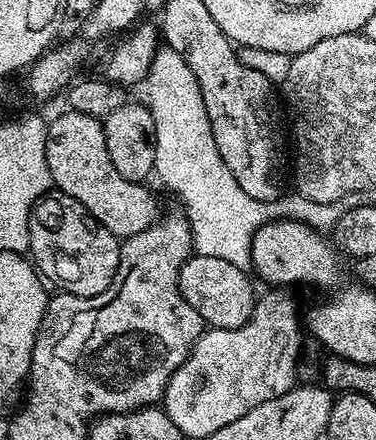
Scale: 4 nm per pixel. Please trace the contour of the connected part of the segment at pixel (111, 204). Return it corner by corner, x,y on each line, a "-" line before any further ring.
62,110
62,114
48,119
45,128
47,168
53,177
53,186
60,193
71,196
71,200
79,200
79,204
119,240
151,228
159,221
157,198
148,190
148,185
128,182
115,172
115,164
111,164
111,156
107,156
102,119
78,110

